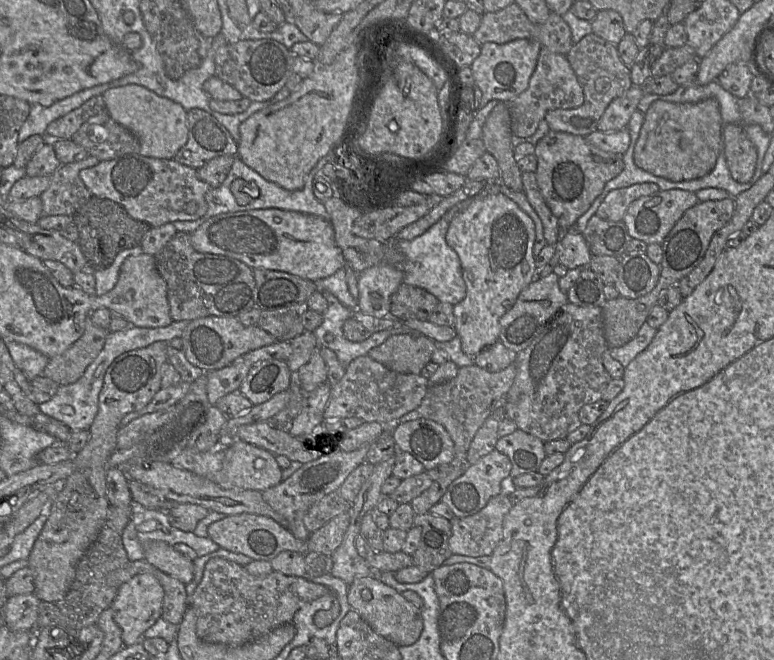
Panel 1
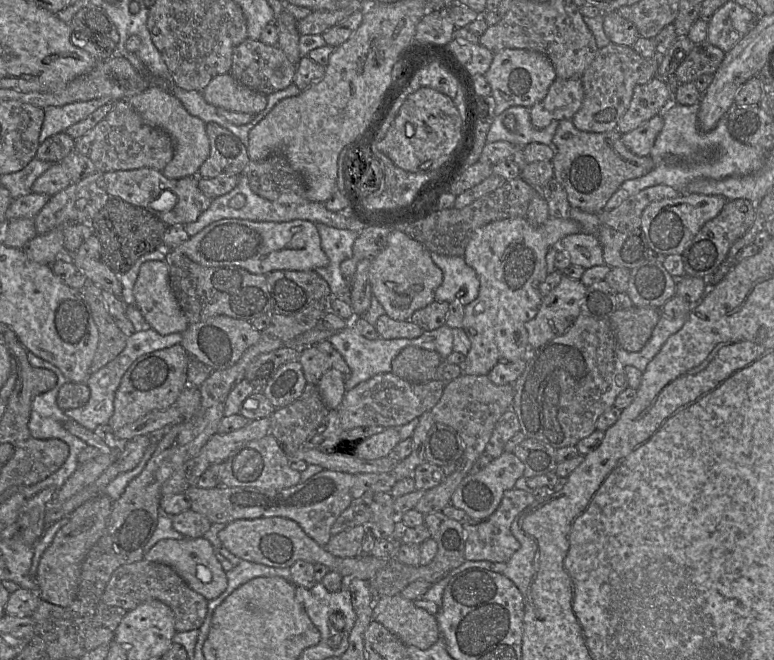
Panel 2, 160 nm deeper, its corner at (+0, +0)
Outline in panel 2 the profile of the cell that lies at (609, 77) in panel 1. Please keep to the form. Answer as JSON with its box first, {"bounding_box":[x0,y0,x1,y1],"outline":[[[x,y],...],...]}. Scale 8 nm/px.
{"bounding_box":[571,43,658,133],"outline":[[[614,43],[598,49],[595,58],[581,76],[584,101],[571,121],[581,131],[604,133],[617,129],[620,119],[629,108],[634,89],[656,78],[658,62],[646,59],[632,47]]]}

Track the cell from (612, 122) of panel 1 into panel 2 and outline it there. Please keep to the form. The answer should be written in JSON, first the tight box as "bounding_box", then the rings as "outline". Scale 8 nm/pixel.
{"bounding_box":[616,78,673,134],"outline":[[[661,78],[637,86],[616,130],[621,134],[631,132],[652,117],[660,115],[670,102],[673,102],[673,87]]]}

